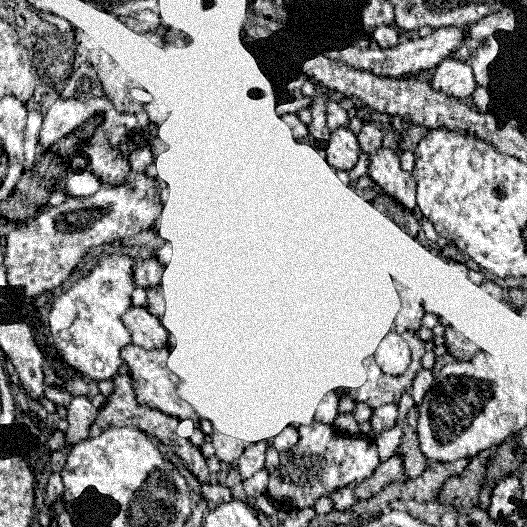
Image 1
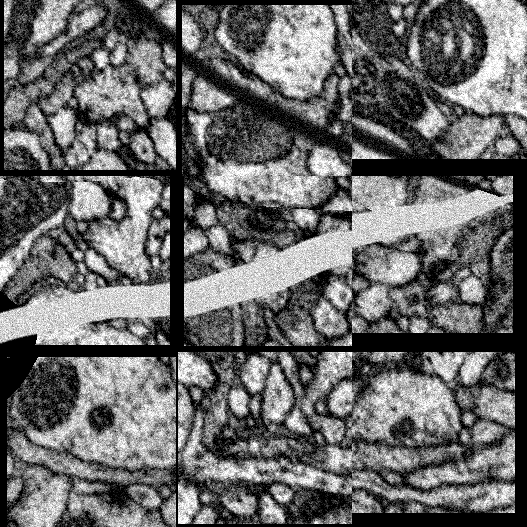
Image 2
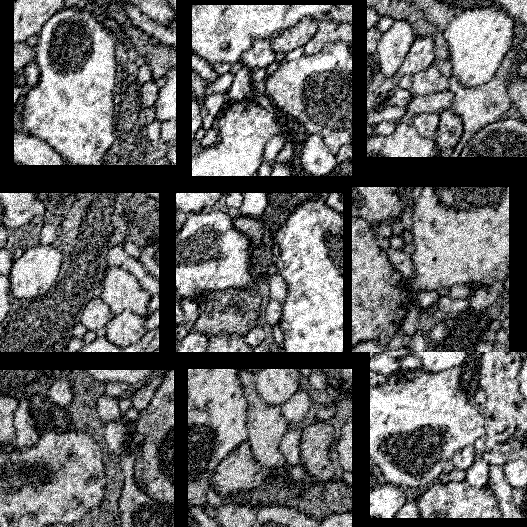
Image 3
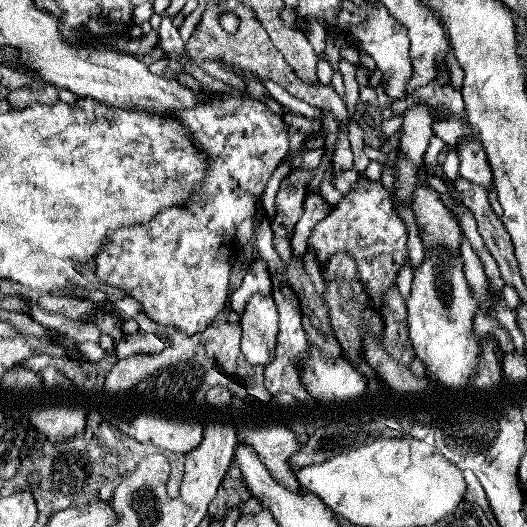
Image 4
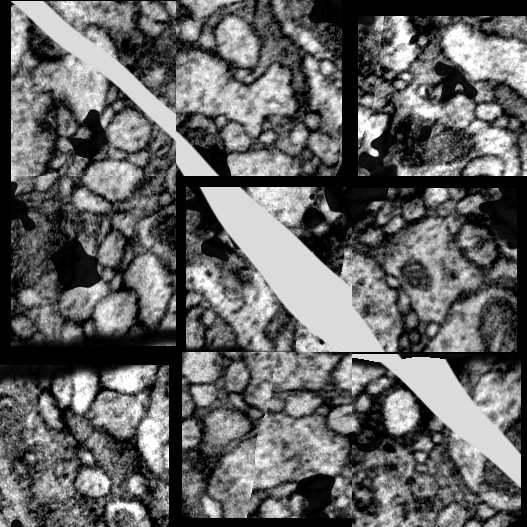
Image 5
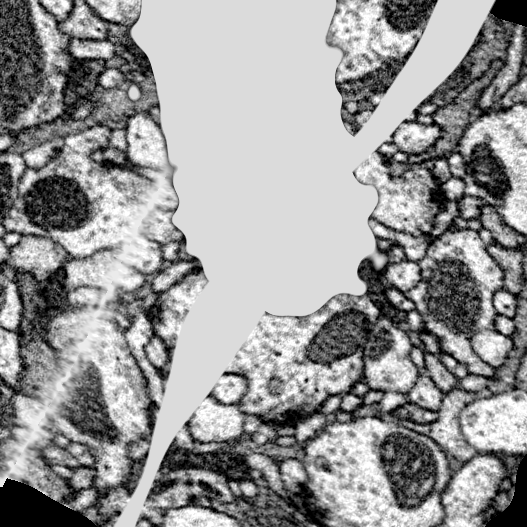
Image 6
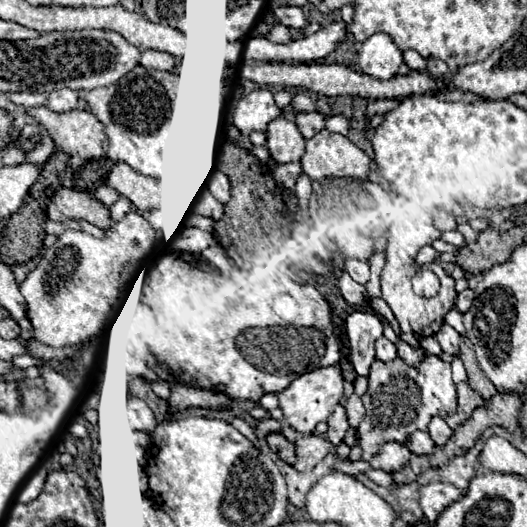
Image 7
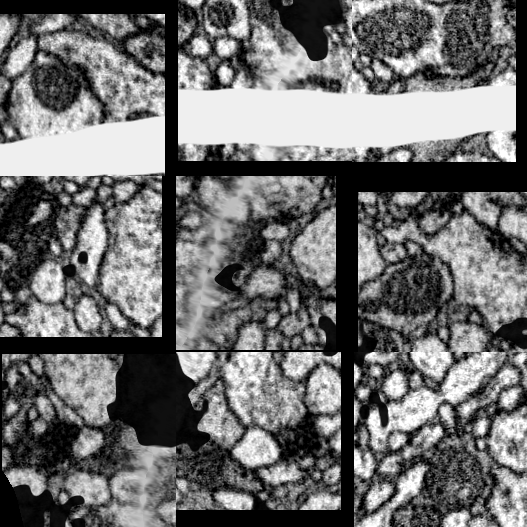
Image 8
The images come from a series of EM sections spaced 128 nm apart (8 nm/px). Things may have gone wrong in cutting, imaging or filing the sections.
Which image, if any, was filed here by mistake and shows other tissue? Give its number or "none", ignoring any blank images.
4

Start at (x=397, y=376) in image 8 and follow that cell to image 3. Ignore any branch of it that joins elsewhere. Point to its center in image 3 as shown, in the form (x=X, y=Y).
(x=96, y=314)

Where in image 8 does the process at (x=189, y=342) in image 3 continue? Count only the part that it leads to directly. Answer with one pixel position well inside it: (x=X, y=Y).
(x=278, y=345)

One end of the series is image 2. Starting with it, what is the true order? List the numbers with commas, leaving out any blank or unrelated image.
2, 1, 7, 6, 3, 5, 8

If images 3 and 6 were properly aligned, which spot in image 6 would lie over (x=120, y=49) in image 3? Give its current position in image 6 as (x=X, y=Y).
(x=462, y=80)

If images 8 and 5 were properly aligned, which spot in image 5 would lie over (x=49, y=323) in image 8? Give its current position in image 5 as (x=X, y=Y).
(x=313, y=443)

